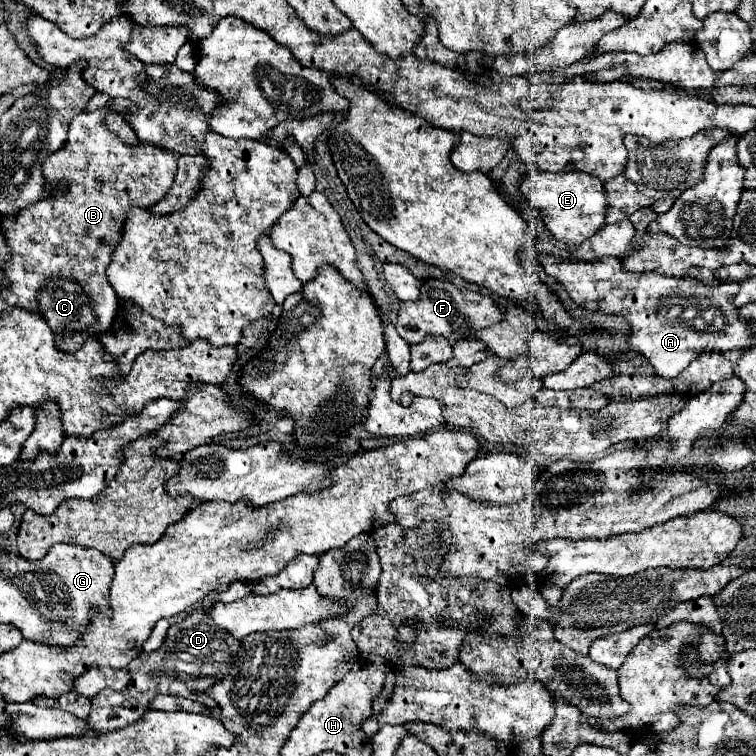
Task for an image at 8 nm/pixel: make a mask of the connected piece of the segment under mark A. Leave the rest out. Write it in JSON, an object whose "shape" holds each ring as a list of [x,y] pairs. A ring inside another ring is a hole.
{"shape":[[[540,255],[540,263],[544,265],[546,273],[552,275],[558,283],[564,285],[564,289],[568,291],[570,299],[588,311],[604,311],[608,315],[616,315],[626,319],[628,323],[628,345],[630,349],[634,349],[636,353],[640,353],[642,357],[646,357],[650,361],[650,365],[654,367],[656,375],[664,377],[664,379],[674,379],[676,375],[680,375],[700,353],[704,351],[734,351],[734,349],[744,349],[748,345],[752,345],[754,335],[748,329],[746,321],[738,321],[738,317],[734,317],[734,305],[732,305],[732,297],[736,297],[740,285],[734,281],[726,281],[722,285],[704,285],[692,277],[686,279],[676,279],[676,277],[664,277],[658,273],[628,273],[622,269],[620,261],[616,257],[602,257],[602,259],[594,259],[594,261],[570,261],[570,259],[556,259],[554,255]],[[666,309],[684,309],[682,313],[678,313],[678,317],[670,317],[666,319]]]}

